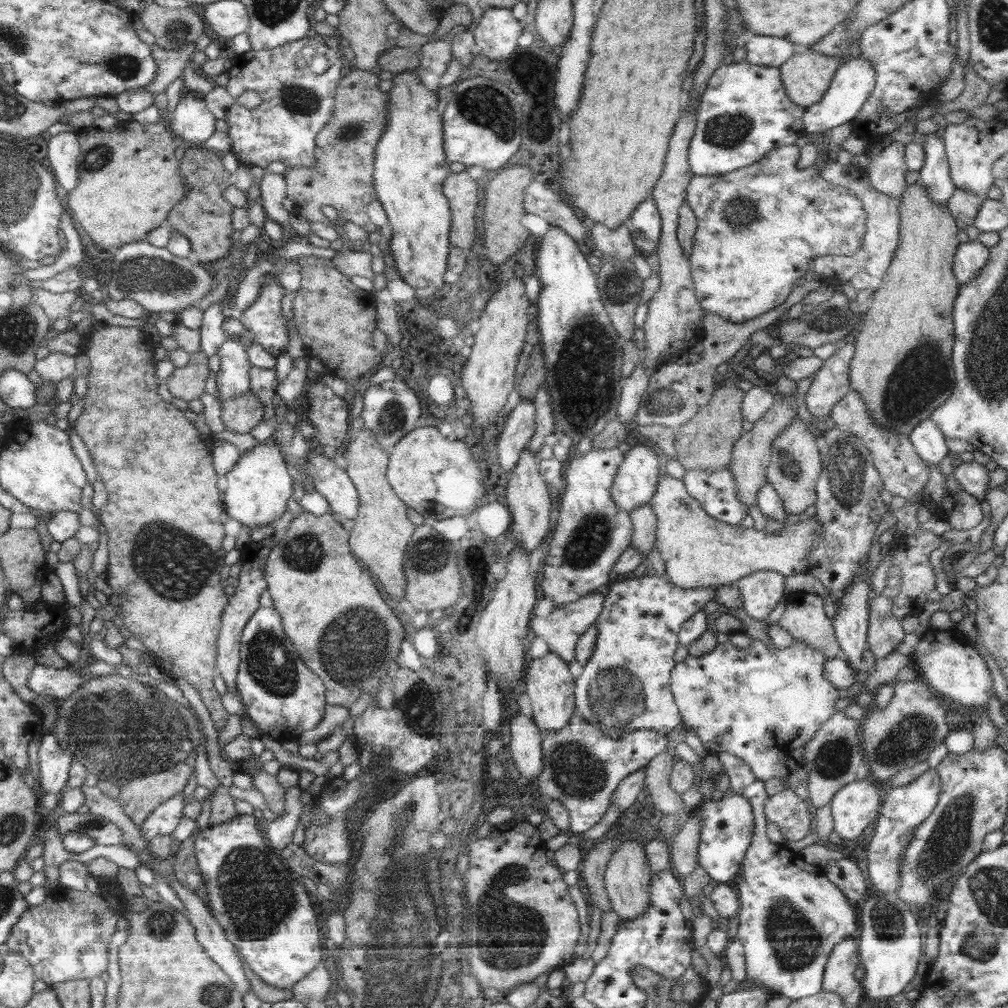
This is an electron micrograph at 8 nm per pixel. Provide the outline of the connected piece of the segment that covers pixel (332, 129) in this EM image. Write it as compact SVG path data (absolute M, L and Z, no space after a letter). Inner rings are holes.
M356 69L342 77L338 82L334 102L334 112L329 122L316 135L314 154L316 168L312 172L301 169L288 169L284 172L286 194L290 199L299 199L295 211L302 213L310 221L336 226L342 220L363 226L363 229L375 236L377 226L366 214L370 202L376 200L374 188L374 154L376 144L387 130L386 108L390 95L378 88L380 78L377 74ZM321 208L336 208L338 220L330 220Z

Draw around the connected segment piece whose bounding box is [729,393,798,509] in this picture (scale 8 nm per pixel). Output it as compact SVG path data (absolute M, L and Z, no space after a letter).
M794 393L790 398L781 399L773 404L773 407L762 416L762 420L754 422L750 432L743 432L740 438L734 443L729 470L736 482L736 498L746 506L746 509L756 504L758 490L766 484L766 468L770 465L772 441L782 433L782 429L797 419L798 407Z

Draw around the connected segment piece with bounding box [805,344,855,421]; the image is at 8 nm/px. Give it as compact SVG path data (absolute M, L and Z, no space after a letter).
M848 344L823 361L805 398L810 414L827 421L830 409L851 390L849 367L854 354L854 344Z

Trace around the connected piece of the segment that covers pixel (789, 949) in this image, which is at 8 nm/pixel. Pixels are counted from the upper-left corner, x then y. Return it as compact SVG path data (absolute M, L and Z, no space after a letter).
M727 752L716 755L730 780L730 791L750 802L754 818L753 838L742 862L743 880L737 884L740 910L734 919L731 933L742 946L747 976L750 980L766 986L772 994L786 996L792 1001L814 996L822 991L824 969L833 949L853 935L858 928L856 910L842 891L824 877L821 868L808 864L800 853L789 850L784 844L774 844L768 839L765 805L769 795L764 781L754 776L750 765Z

